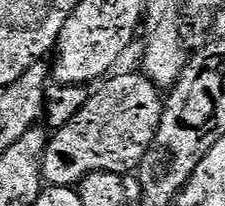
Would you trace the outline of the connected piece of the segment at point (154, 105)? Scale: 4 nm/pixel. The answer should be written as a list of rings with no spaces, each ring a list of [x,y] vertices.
[[[142,73],[121,74],[111,79],[107,86],[97,94],[92,93],[86,106],[65,127],[58,129],[48,141],[46,155],[53,162],[54,187],[72,187],[78,185],[84,177],[93,172],[115,172],[119,175],[134,171],[147,156],[156,130],[163,117],[165,102],[160,89]]]

